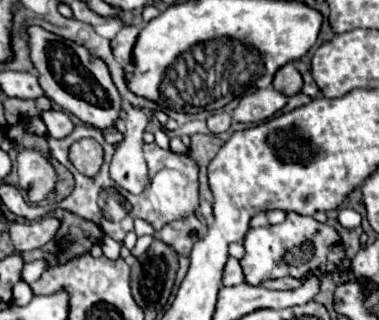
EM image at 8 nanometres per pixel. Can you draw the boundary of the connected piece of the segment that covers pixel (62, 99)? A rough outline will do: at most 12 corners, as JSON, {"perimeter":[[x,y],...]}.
{"perimeter":[[41,26],[29,56],[43,92],[99,130],[121,98],[107,64]]}

